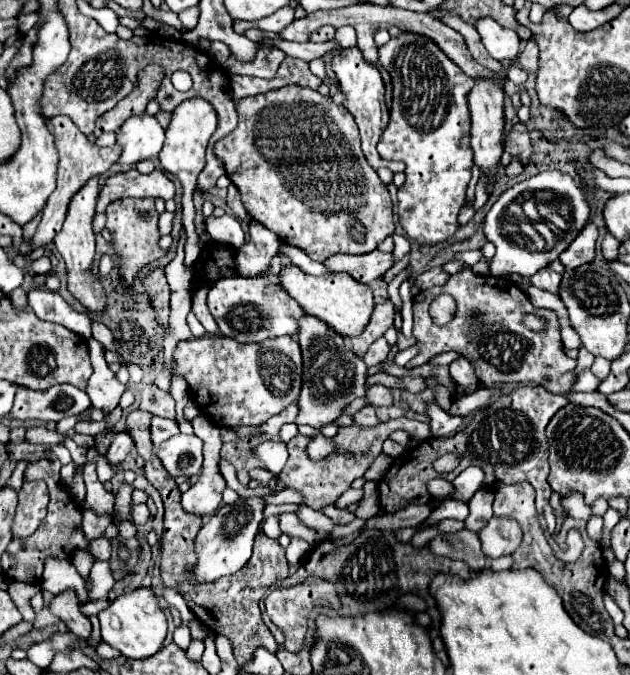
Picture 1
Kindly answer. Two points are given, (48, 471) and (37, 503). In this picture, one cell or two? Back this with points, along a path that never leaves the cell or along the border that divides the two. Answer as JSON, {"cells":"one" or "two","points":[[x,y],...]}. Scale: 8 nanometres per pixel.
{"cells":"two","points":[[12,540],[22,539],[26,541],[41,526],[48,511],[49,501],[51,500],[46,482],[43,480],[24,481]]}

